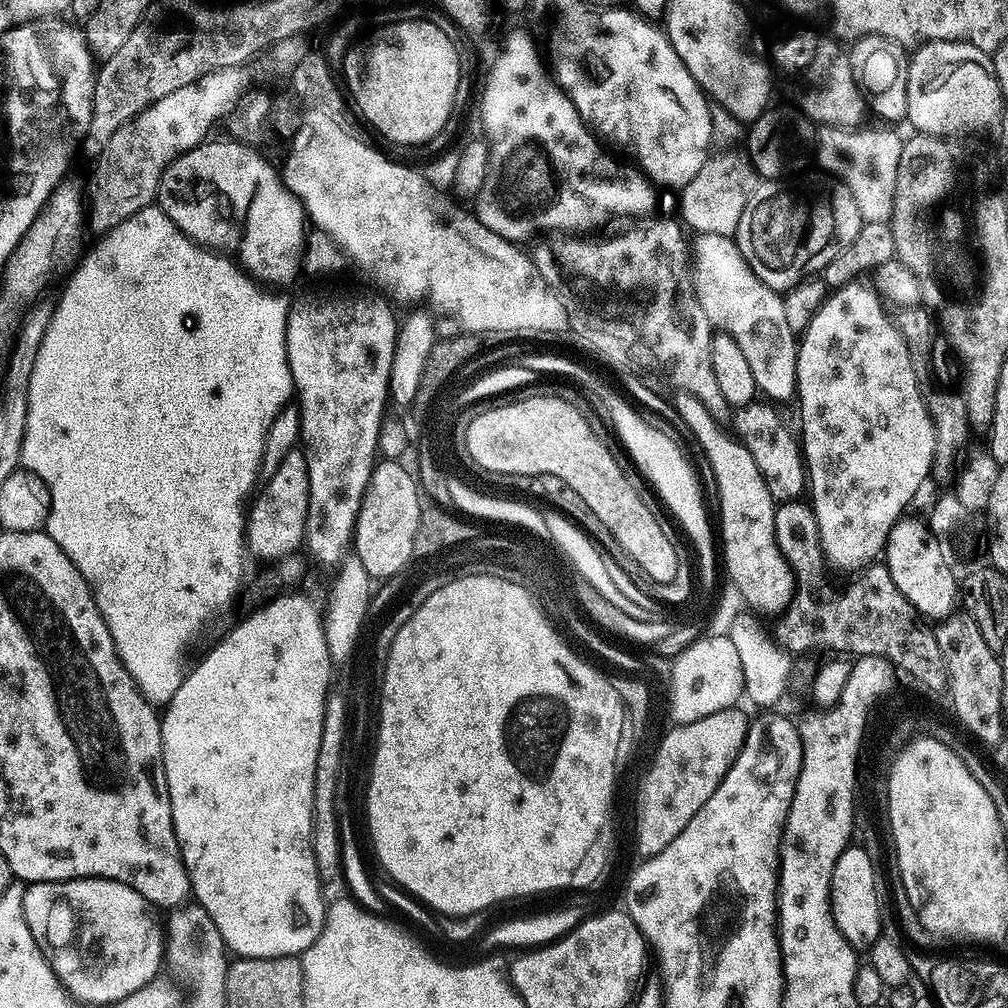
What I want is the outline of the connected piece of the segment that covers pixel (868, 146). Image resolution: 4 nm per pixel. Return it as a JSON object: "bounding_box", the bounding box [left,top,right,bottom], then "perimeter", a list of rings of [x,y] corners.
{"bounding_box":[818,126,904,223],"perimeter":[[[869,126],[861,127],[859,130],[853,130],[851,128],[833,128],[825,127],[822,134],[818,136],[818,144],[820,140],[820,164],[825,168],[829,177],[840,180],[848,189],[850,194],[854,198],[854,202],[858,202],[858,214],[860,215],[863,223],[889,223],[892,219],[892,211],[894,210],[894,186],[898,182],[898,162],[902,158],[902,150],[904,149],[904,140],[902,136],[899,136],[896,132],[879,132],[876,128],[868,128]]]}

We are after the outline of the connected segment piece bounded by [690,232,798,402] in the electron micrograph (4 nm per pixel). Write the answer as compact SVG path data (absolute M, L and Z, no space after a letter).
M699 233L690 248L690 271L692 286L696 290L696 297L712 323L716 332L725 332L738 342L742 355L746 357L750 370L754 373L754 382L761 393L764 392L769 401L793 399L796 396L796 350L798 336L791 332L789 323L786 322L784 311L784 296L770 286L766 286L754 274L754 270L742 258L735 239L722 234Z

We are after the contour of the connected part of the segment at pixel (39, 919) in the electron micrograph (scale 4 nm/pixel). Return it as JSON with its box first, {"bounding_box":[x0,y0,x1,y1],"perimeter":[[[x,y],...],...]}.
{"bounding_box":[24,876,165,1006],"perimeter":[[[82,876],[78,880],[42,880],[32,882],[24,890],[26,926],[34,934],[34,942],[50,962],[64,989],[81,1005],[111,1006],[128,994],[157,979],[164,959],[165,929],[156,921],[157,913],[138,890],[117,880]]]}

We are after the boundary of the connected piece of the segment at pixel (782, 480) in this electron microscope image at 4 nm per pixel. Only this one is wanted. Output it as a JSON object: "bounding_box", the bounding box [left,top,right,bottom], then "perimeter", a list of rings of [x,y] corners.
{"bounding_box":[735,402,806,502],"perimeter":[[[753,402],[745,408],[735,409],[735,431],[739,433],[738,438],[746,446],[746,450],[750,450],[750,458],[754,458],[754,466],[758,466],[772,499],[777,502],[801,499],[806,492],[806,465],[801,441],[792,437],[791,430],[784,425],[783,418],[772,409],[775,407],[771,403],[760,403]]]}

